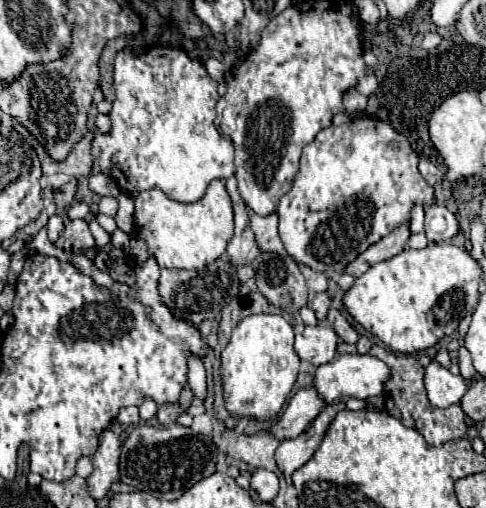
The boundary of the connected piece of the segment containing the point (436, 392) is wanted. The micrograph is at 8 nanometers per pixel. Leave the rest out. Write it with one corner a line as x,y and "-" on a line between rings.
432,361
424,373
424,385
428,391
428,399
436,407
450,407
460,403
466,393
466,383
460,375
452,375
438,361

